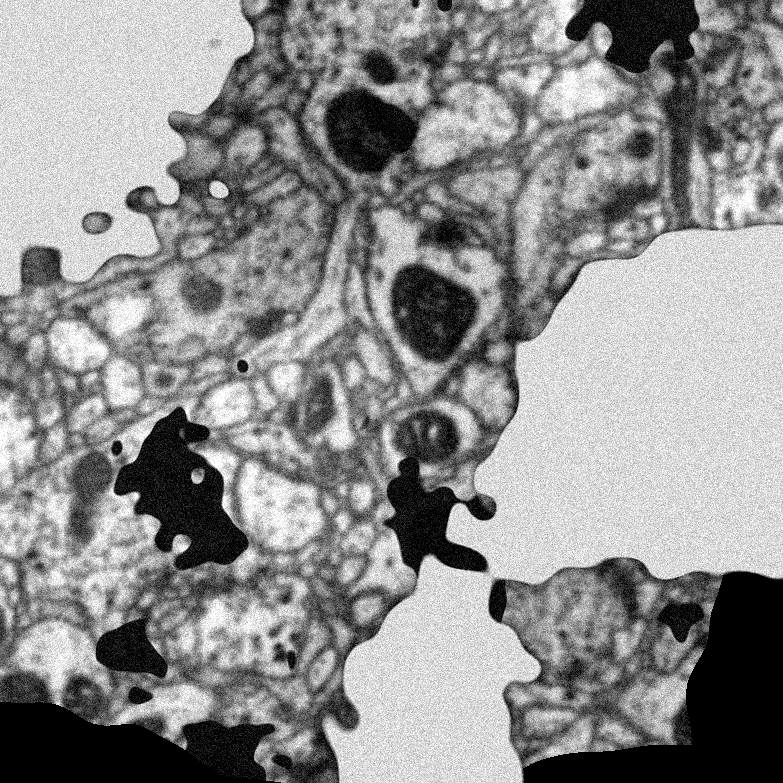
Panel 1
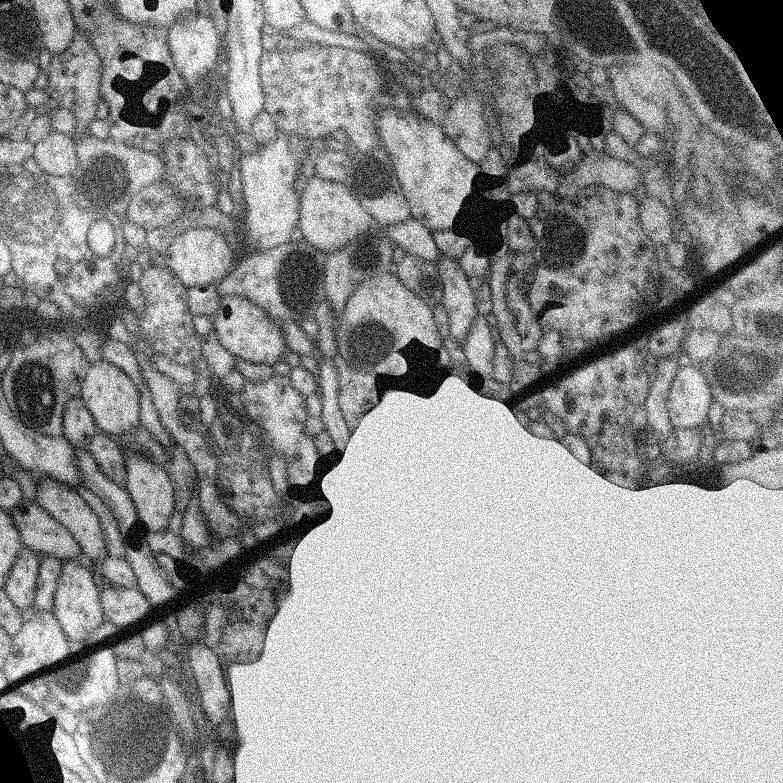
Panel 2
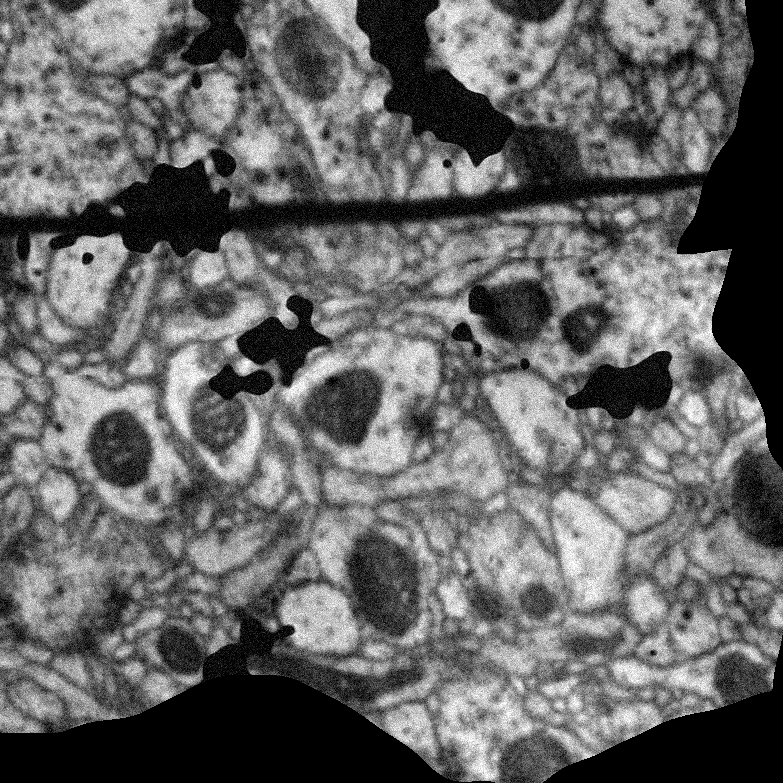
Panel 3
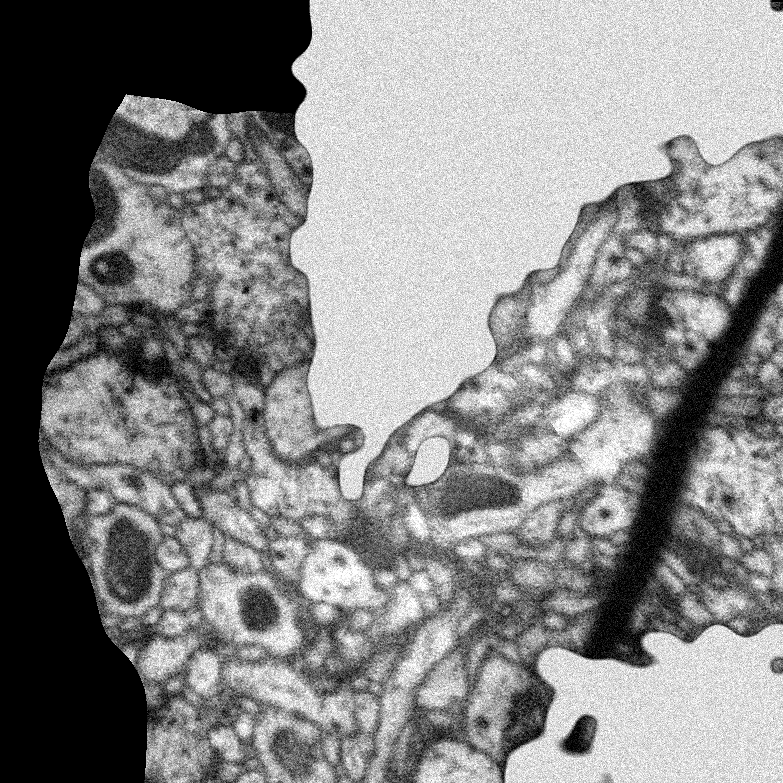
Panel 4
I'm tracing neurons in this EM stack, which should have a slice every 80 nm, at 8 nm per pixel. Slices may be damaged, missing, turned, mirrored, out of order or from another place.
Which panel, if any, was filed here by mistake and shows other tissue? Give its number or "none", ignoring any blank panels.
2

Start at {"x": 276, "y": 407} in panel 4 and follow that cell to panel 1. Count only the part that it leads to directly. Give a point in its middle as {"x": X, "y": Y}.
{"x": 283, "y": 514}

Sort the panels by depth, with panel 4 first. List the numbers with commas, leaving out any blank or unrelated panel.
4, 3, 1

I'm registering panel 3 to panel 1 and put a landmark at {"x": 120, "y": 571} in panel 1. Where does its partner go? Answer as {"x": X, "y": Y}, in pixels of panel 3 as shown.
{"x": 5, "y": 182}

